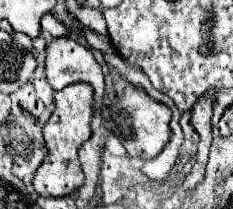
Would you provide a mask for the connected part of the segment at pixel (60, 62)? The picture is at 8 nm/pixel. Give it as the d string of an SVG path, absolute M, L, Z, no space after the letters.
M53 39L47 43L45 59L47 81L55 91L65 89L71 83L89 83L93 87L93 107L95 115L101 113L105 95L105 77L101 65L95 61L89 47L77 43L75 39Z

